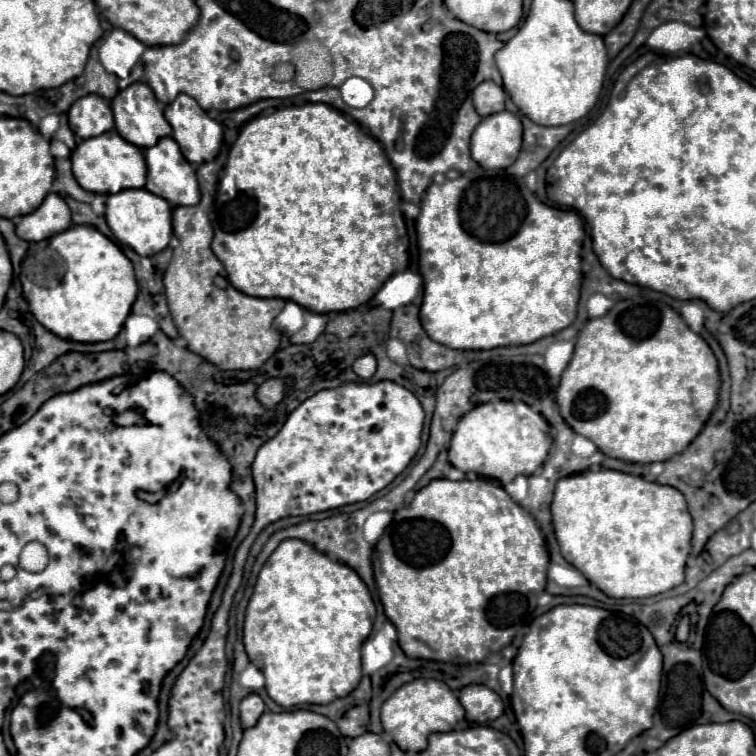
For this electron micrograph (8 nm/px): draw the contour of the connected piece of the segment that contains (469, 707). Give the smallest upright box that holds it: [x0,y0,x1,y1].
[459,685,503,723]

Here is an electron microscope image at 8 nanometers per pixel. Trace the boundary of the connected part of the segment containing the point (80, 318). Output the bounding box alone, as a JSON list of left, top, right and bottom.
[21,225,137,343]

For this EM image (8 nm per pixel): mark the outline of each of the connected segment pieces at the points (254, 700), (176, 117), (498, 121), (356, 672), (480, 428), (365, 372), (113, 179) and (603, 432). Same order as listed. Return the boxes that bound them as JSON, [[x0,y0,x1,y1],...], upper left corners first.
[[241,693,265,727],[165,93,223,163],[471,111,523,169],[243,539,375,707],[449,401,553,485],[353,355,375,379],[71,131,147,193],[557,301,719,463]]

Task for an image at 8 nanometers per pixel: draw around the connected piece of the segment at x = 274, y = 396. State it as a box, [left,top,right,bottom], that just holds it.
[257,379,287,407]

